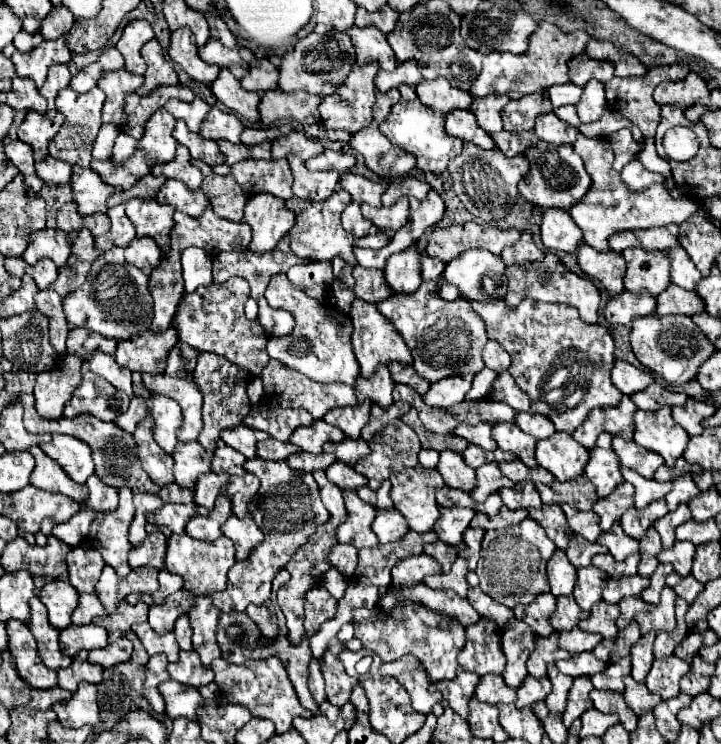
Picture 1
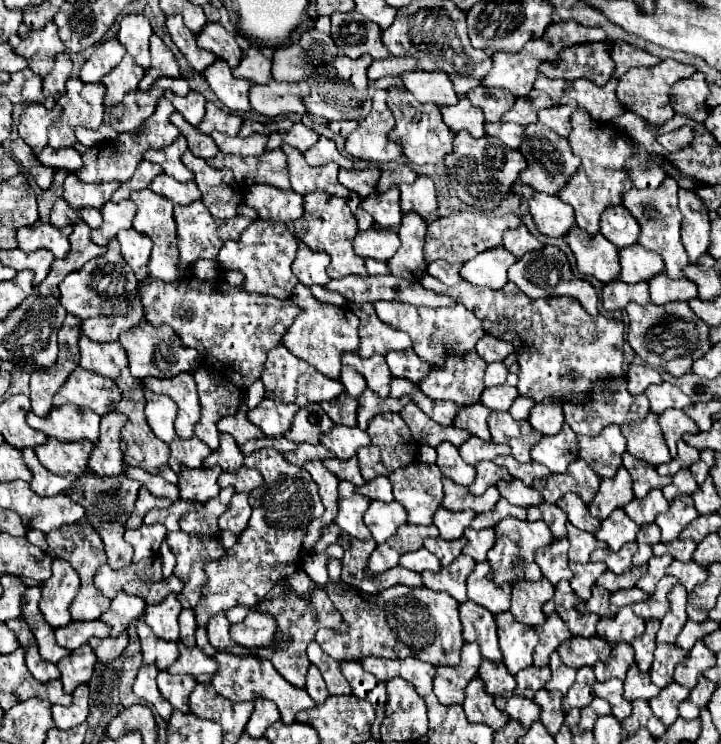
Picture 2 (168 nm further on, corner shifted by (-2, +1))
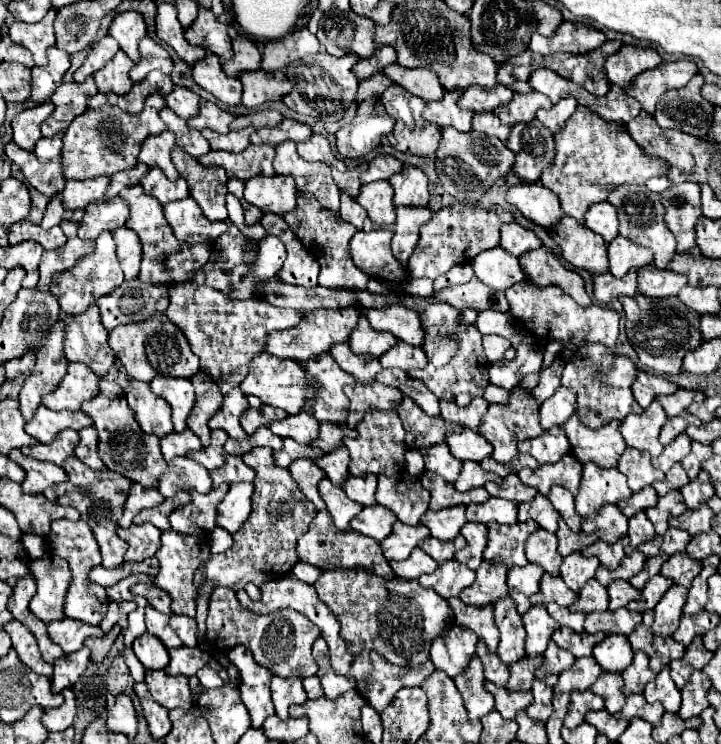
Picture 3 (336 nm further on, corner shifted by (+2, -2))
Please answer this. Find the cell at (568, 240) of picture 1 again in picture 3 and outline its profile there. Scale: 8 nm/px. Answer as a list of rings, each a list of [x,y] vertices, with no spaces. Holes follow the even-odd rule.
[[[518,184],[506,194],[506,200],[514,204],[524,218],[542,228],[552,228],[562,218],[564,210],[554,192],[548,192],[542,184]]]

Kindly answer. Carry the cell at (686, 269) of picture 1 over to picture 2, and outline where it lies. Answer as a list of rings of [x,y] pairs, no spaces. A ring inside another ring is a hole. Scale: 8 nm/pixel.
[[[666,177],[660,187],[656,189],[630,189],[624,193],[624,207],[636,217],[640,225],[640,245],[644,249],[650,249],[658,253],[664,259],[664,273],[672,279],[684,277],[682,269],[690,263],[686,249],[680,241],[680,223],[682,223],[682,213],[678,209],[678,183],[672,177]]]

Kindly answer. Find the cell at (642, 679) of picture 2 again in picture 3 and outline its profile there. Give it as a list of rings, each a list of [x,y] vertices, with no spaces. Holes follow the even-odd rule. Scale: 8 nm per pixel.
[[[642,652],[634,654],[634,662],[622,672],[624,678],[624,694],[642,694],[644,686],[652,682],[656,676],[652,676],[652,670],[648,668],[648,656]]]

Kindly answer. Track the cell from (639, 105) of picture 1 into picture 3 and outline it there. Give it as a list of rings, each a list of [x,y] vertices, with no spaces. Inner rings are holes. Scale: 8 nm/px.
[[[690,60],[680,62],[662,62],[660,66],[642,72],[634,78],[634,82],[624,88],[624,92],[642,104],[642,110],[648,114],[656,112],[656,102],[670,88],[682,88],[690,82],[690,78],[698,72],[696,64]]]

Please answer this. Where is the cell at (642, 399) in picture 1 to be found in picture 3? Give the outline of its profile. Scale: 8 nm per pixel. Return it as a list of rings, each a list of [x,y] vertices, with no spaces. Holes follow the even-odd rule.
[[[678,388],[674,394],[670,396],[660,396],[656,398],[662,408],[666,410],[668,416],[678,416],[680,412],[684,412],[692,402],[702,402],[704,400],[704,394],[702,392],[690,392],[690,390],[684,390],[684,388]]]

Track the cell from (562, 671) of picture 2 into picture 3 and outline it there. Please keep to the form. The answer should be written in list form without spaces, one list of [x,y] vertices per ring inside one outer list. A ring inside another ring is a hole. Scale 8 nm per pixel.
[[[550,642],[548,650],[544,652],[544,664],[536,670],[536,678],[544,680],[548,674],[560,676],[560,672],[564,672],[566,668],[572,668],[572,664],[574,664],[572,656],[568,656],[568,652],[564,652],[554,642]]]

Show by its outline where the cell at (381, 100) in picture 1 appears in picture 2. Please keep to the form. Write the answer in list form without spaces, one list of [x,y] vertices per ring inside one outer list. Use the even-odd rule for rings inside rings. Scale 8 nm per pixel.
[[[378,89],[372,97],[372,111],[366,119],[358,123],[358,127],[346,137],[346,153],[352,157],[372,161],[372,163],[388,163],[396,161],[400,153],[400,145],[388,141],[388,135],[394,127],[394,117],[386,105],[388,91]]]

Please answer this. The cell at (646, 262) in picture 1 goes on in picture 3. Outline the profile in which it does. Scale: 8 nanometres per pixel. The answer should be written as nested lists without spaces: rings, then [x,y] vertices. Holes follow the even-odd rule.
[[[618,236],[608,244],[608,260],[610,260],[610,272],[616,278],[622,278],[632,268],[644,268],[652,266],[652,252],[648,248],[632,244],[632,240],[624,240]]]

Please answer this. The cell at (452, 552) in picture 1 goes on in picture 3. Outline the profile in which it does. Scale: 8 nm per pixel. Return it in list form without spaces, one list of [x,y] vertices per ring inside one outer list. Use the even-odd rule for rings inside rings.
[[[430,536],[428,540],[424,540],[424,542],[420,544],[420,548],[422,548],[426,554],[430,554],[438,564],[442,564],[442,562],[452,560],[452,558],[456,556],[456,552],[464,548],[464,538],[462,538],[462,536],[456,536],[456,538],[450,540],[450,542],[440,542],[440,540],[436,540],[436,538]]]

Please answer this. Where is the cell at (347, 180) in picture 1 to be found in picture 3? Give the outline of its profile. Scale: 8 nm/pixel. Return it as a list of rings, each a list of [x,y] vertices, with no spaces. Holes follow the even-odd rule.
[[[332,168],[332,178],[334,178],[334,182],[338,184],[338,188],[340,188],[342,192],[346,192],[348,196],[356,198],[356,196],[360,194],[362,182],[360,182],[360,172],[358,172],[358,170],[340,172],[338,168]]]

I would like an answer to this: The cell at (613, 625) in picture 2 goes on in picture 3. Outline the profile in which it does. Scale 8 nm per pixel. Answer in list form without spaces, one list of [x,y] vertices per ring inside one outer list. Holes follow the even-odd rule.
[[[620,608],[616,612],[594,612],[586,616],[586,632],[606,632],[606,634],[632,634],[632,630],[642,622],[642,614],[630,612],[626,608]]]

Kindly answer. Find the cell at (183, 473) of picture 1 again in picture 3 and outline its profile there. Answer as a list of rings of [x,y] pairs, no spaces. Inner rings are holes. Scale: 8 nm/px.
[[[186,428],[184,432],[172,432],[166,438],[160,440],[160,450],[166,462],[170,462],[176,456],[186,456],[192,450],[202,450],[200,440],[196,434],[192,434],[190,428]]]

